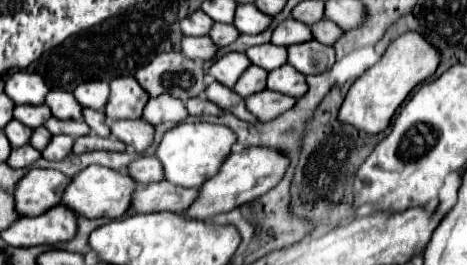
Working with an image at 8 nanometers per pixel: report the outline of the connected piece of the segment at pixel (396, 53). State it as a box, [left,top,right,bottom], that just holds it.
[338,33,440,135]

